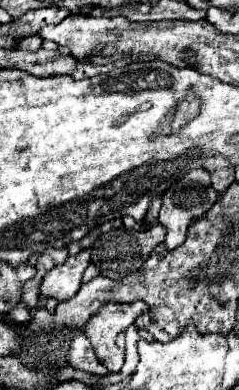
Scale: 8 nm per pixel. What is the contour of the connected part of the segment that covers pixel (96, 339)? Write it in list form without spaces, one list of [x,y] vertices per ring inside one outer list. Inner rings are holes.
[[[140,300],[133,303],[107,303],[86,323],[84,333],[90,339],[96,357],[110,373],[120,373],[124,365],[124,349],[118,349],[114,339],[134,325],[136,317],[142,313],[148,313],[148,305]]]

